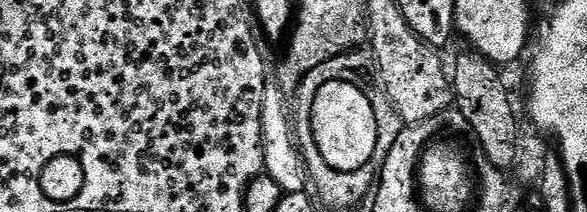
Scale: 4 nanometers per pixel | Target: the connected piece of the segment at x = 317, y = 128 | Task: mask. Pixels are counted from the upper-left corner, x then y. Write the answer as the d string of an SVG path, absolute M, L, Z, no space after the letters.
M348 82L324 83L312 103L311 123L309 136L318 148L320 161L328 163L328 167L336 167L336 171L356 171L373 162L377 139L376 117L364 90Z

